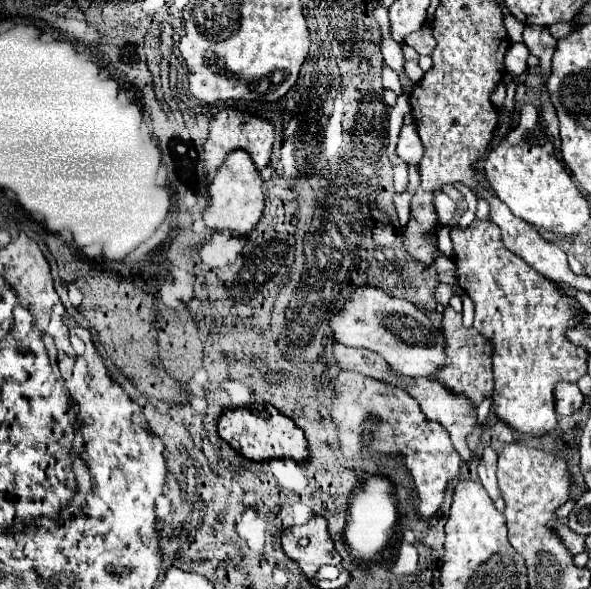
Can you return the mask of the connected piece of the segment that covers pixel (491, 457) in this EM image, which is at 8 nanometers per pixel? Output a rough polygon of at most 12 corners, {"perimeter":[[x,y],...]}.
{"perimeter":[[488,447],[478,475],[494,507],[502,513],[504,499],[496,481],[498,455]]}

